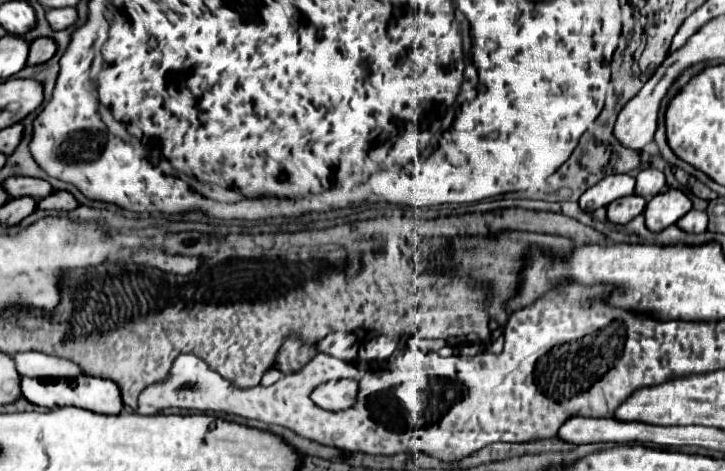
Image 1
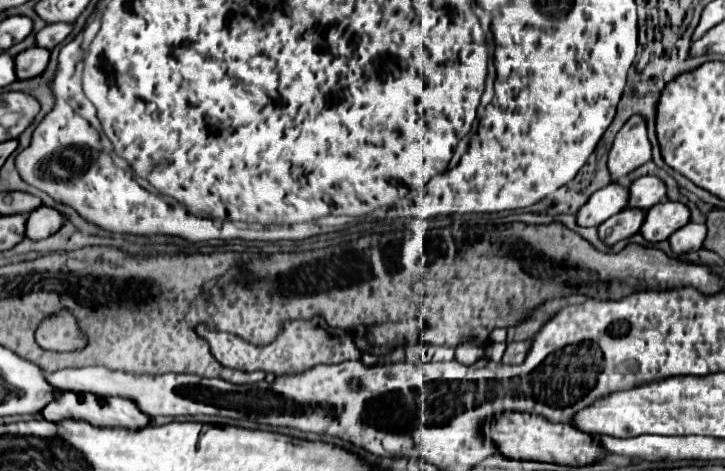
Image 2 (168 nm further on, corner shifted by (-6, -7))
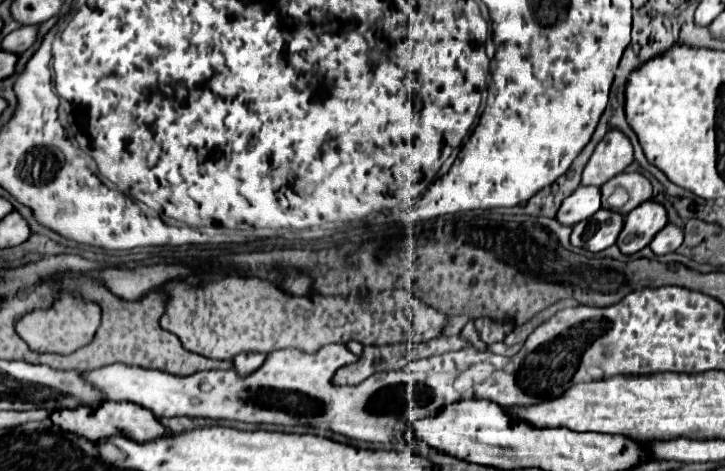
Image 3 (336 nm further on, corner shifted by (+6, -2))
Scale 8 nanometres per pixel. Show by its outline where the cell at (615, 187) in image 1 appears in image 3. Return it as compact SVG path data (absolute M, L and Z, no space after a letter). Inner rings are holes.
M578 187L570 197L562 201L556 219L562 225L576 225L584 219L590 219L602 207L602 195L598 187Z

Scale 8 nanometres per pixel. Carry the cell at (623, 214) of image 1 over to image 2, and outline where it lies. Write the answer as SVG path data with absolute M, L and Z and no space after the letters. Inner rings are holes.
M624 208L622 212L614 214L604 224L598 226L598 238L606 246L614 246L616 242L634 236L640 230L642 222L644 222L644 212L642 210Z

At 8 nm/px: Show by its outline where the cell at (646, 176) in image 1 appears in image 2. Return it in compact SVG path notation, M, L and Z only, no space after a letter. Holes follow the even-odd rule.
M642 176L628 186L628 194L630 208L640 208L642 212L648 212L654 204L666 200L666 186L656 176Z

